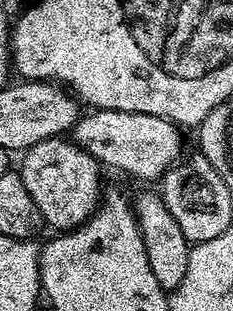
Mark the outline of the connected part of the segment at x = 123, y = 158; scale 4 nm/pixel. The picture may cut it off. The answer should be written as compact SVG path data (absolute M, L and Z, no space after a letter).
M94 109L85 113L74 124L71 140L92 158L96 158L102 167L114 166L115 169L122 170L125 174L134 174L137 178L157 180L178 161L182 131L177 123L163 116L151 116L143 112Z

